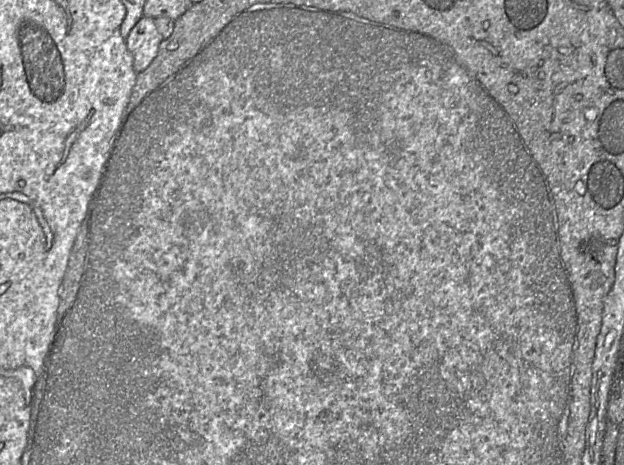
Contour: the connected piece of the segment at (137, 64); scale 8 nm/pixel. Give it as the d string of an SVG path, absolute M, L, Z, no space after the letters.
M142 16L131 29L125 42L133 56L133 68L137 73L143 71L154 59L162 39L153 18Z

